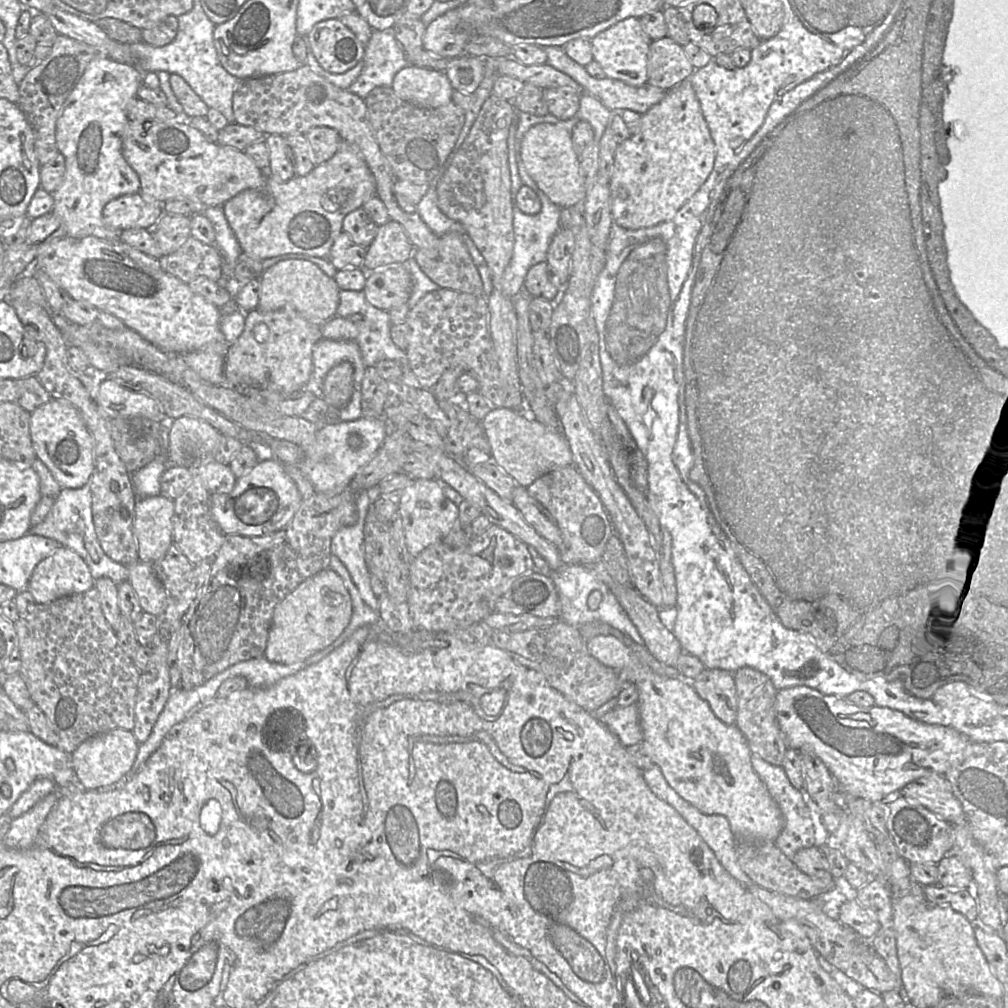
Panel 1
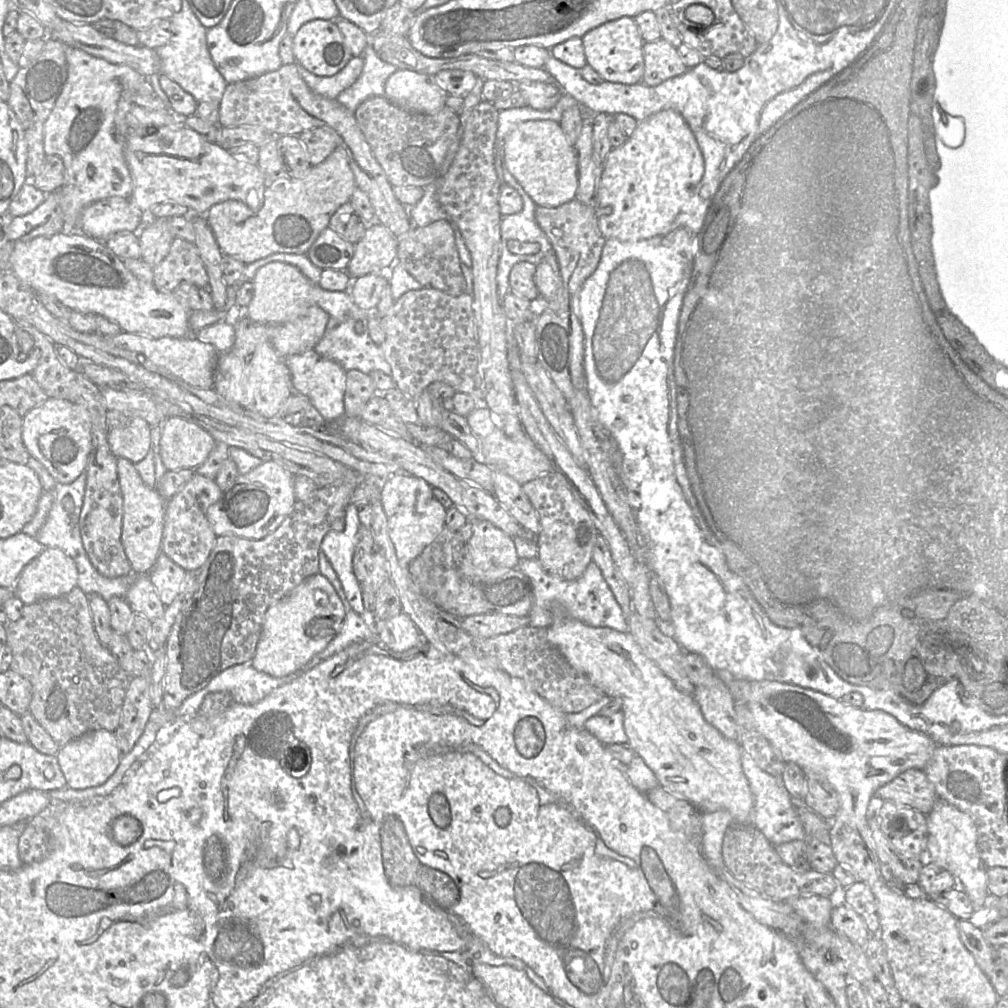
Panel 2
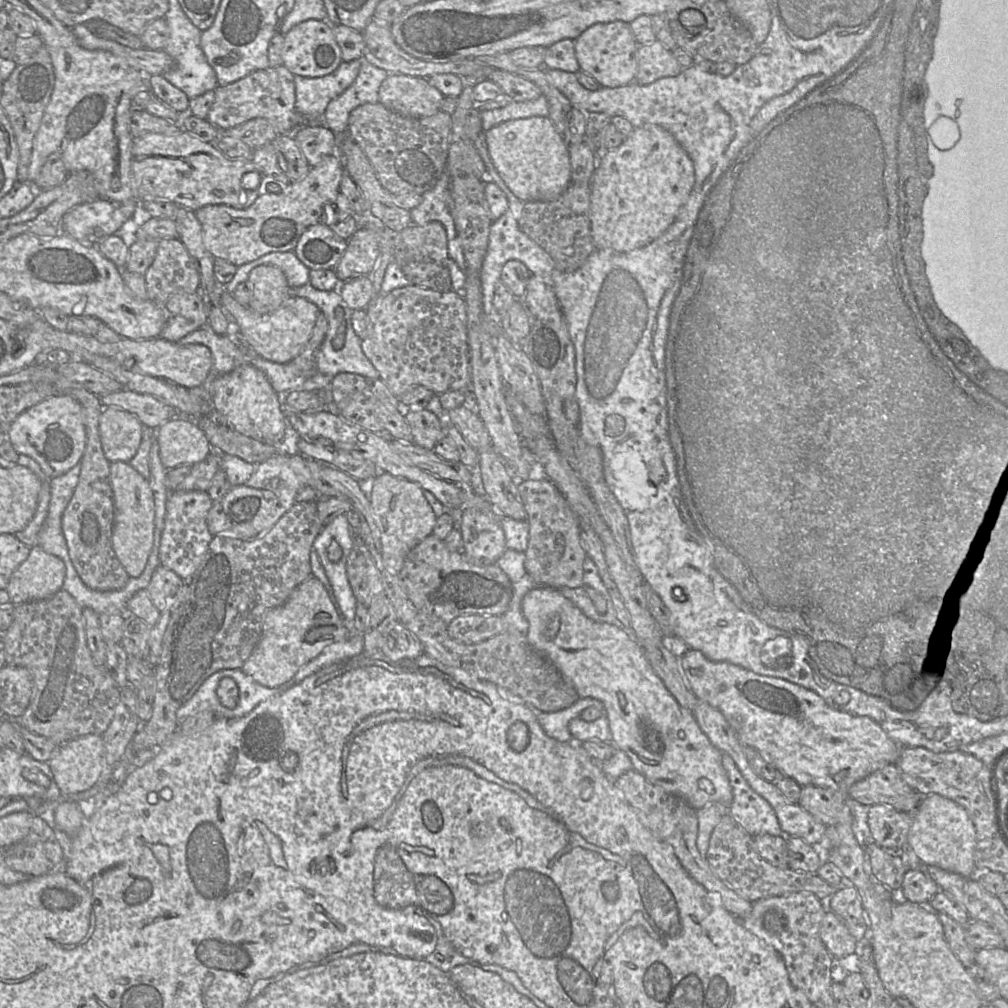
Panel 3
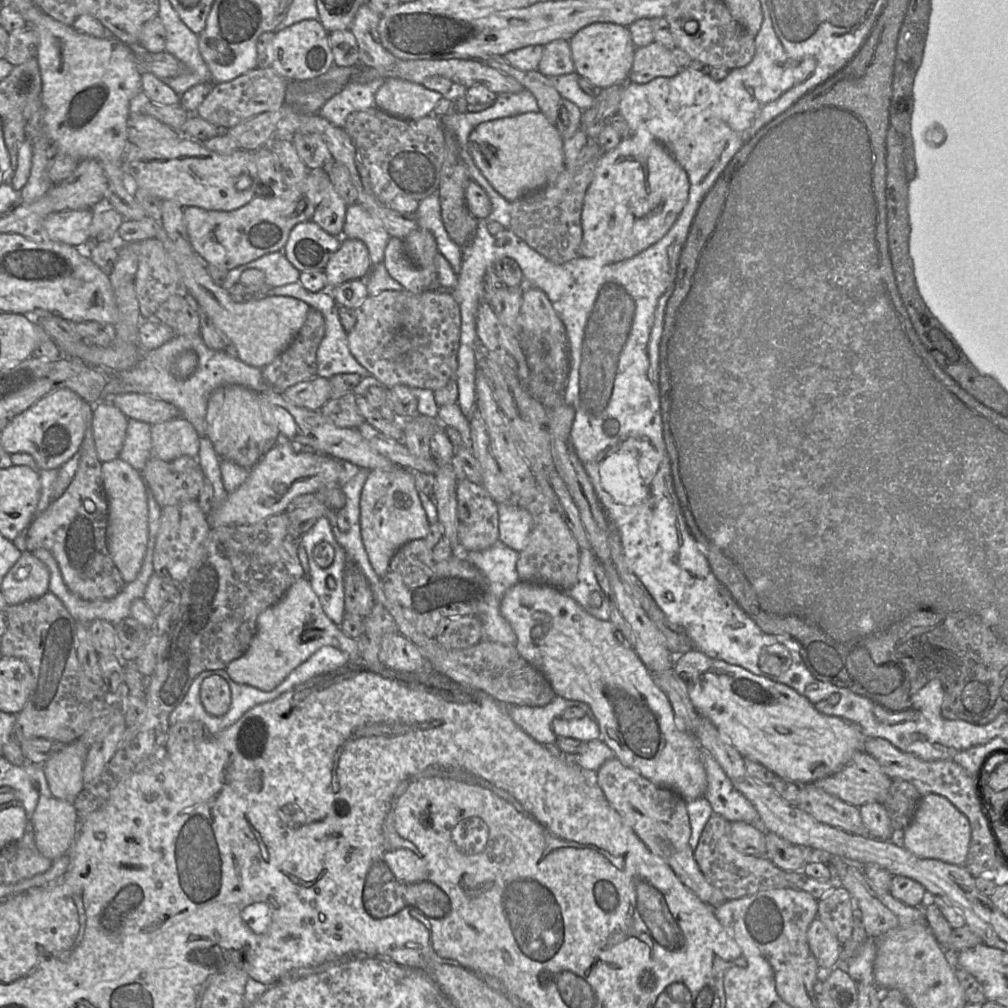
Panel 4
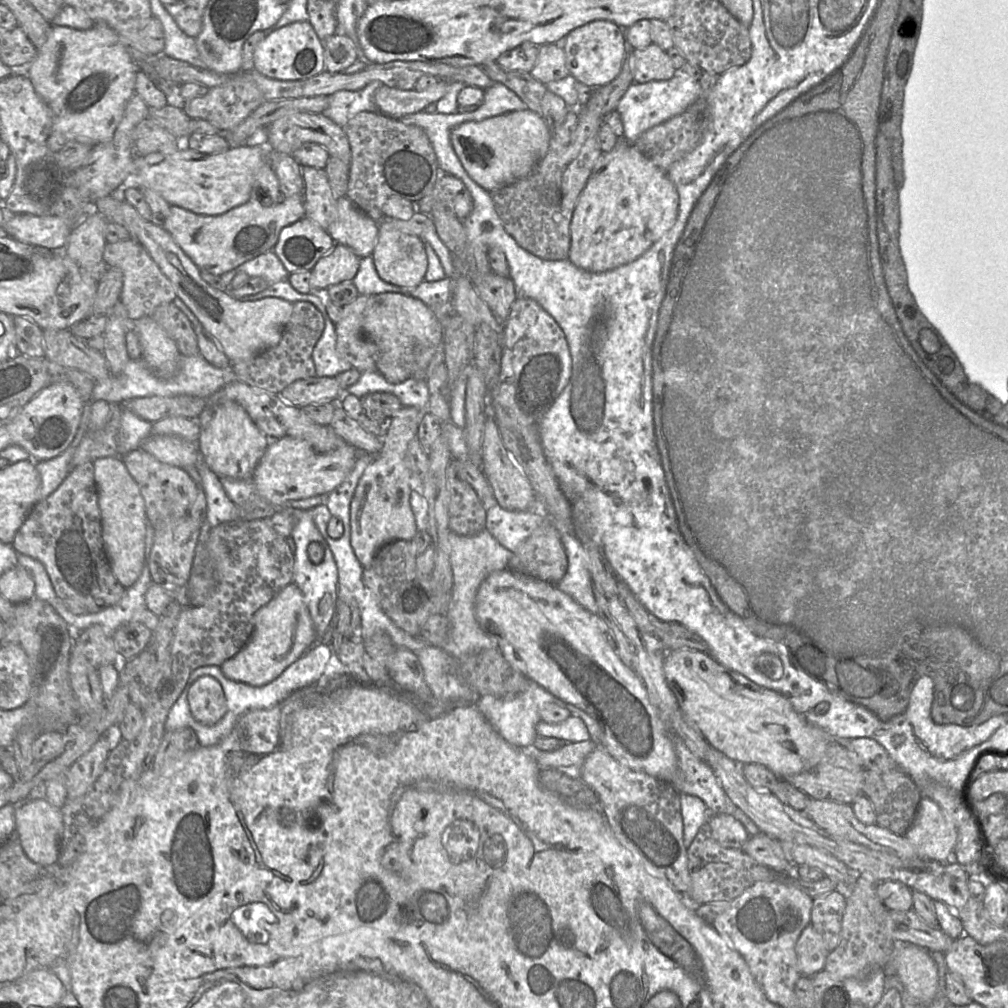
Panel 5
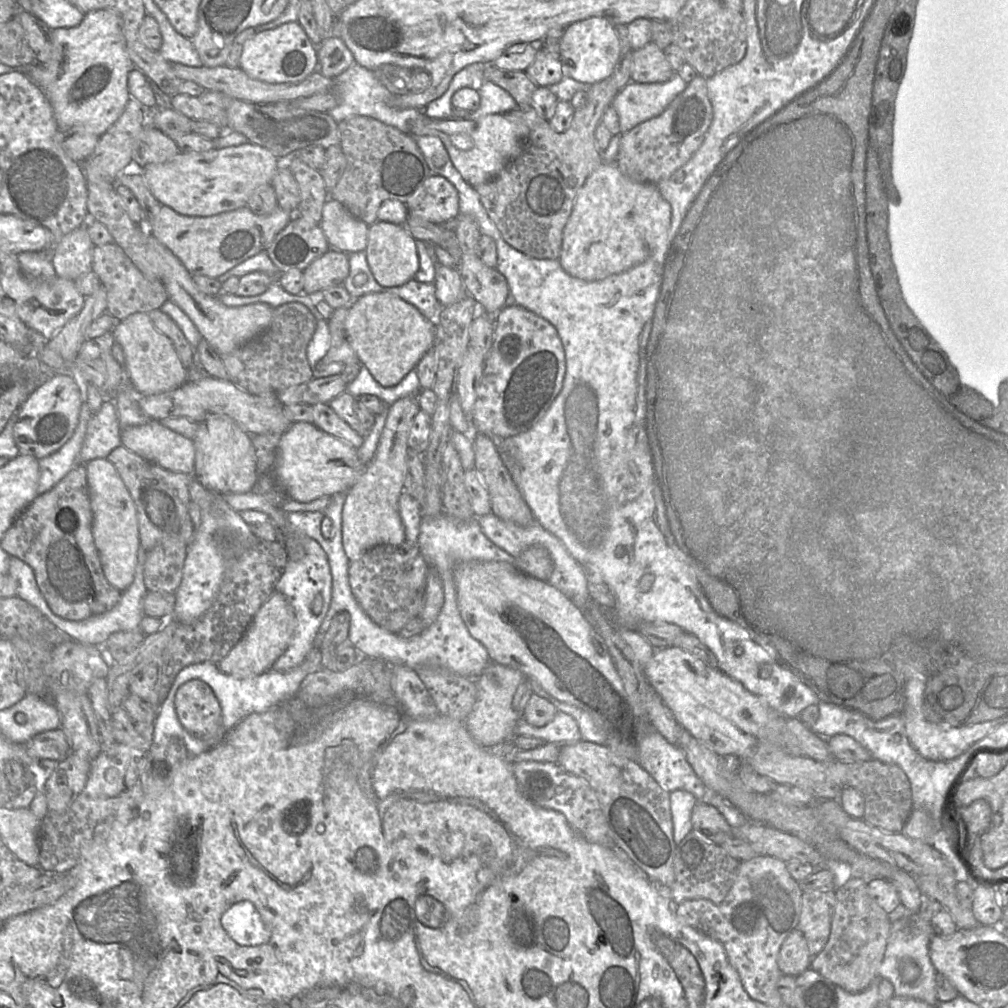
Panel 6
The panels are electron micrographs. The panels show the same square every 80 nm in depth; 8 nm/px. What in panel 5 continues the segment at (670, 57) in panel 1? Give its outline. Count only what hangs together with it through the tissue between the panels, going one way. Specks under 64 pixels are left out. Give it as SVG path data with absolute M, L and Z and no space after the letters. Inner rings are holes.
M651 43L644 49L633 49L633 80L645 83L654 80L669 80L676 69L667 52Z

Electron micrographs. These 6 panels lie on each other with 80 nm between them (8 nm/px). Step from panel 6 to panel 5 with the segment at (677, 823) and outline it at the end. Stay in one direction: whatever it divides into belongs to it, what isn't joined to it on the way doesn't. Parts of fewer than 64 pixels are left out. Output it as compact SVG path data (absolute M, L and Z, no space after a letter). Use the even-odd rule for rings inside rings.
M680 794L681 813L683 818L683 838L688 847L699 829L707 822L709 809L704 801L695 795Z

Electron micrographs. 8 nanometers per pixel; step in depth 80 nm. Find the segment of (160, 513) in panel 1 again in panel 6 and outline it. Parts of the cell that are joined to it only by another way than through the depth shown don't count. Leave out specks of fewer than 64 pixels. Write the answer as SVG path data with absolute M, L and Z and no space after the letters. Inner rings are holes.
M105 459L85 464L93 512L92 532L104 575L117 590L125 591L133 582L140 548L137 513L130 493L114 465Z

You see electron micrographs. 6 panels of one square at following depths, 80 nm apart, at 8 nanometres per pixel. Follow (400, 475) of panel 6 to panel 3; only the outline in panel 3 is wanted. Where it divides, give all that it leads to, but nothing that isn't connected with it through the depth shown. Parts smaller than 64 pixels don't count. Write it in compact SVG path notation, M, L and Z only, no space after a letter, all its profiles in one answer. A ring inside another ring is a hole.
M380 471L370 481L370 529L379 538L382 570L399 574L407 554L432 535L437 516L424 496L423 488L408 478Z

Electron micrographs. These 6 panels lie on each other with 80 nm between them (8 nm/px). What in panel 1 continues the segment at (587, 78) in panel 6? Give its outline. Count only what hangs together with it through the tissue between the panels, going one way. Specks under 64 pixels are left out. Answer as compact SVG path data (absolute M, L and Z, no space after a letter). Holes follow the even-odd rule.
M628 17L590 39L593 60L601 65L606 76L634 87L647 84L651 41L644 33L639 18L636 17Z

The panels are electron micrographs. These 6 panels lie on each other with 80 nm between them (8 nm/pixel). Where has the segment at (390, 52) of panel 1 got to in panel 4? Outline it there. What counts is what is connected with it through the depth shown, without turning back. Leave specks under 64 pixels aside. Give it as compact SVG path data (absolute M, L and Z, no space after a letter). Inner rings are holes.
M385 80L350 81L341 92L324 104L318 114L333 125L344 128L348 116L353 112L377 107L375 95Z

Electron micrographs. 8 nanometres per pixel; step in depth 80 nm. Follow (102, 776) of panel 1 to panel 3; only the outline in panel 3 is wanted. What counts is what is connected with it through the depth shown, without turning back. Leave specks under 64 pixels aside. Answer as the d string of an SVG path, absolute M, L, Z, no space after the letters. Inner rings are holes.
M89 734L59 744L48 761L62 796L92 788L105 766L102 736Z

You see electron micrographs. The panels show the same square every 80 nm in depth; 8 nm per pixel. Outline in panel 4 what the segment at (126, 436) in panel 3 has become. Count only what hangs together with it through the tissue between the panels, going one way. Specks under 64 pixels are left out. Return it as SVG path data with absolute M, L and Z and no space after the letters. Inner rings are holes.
M100 401L93 404L92 432L101 462L119 458L126 436L128 418L115 405Z

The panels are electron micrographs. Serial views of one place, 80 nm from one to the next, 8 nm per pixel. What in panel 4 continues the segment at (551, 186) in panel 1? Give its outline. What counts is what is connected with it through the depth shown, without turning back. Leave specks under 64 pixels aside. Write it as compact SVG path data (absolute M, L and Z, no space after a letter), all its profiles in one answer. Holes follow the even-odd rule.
M528 112L483 122L470 133L467 151L502 197L512 202L549 184L565 167L563 136L544 114Z

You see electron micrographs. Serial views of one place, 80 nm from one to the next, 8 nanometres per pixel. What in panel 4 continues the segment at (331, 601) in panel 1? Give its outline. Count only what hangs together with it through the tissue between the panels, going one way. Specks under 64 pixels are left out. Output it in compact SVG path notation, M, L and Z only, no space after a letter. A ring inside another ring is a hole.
M303 577L294 582L277 603L259 614L256 621L256 633L248 650L243 656L229 663L225 670L231 680L236 683L247 684L263 691L270 691L323 646L334 646L347 653L349 661L355 664L361 663L358 640L345 635L340 626L327 617L309 579Z

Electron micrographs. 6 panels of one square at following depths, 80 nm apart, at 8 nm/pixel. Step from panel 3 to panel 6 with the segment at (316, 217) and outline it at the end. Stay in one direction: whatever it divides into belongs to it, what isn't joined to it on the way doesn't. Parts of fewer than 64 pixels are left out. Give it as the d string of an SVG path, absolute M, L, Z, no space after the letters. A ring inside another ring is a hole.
M162 205L149 221L149 233L169 249L192 276L218 278L248 258L265 251L294 216L279 207L271 214L259 216L244 206L210 217L194 217L178 214Z

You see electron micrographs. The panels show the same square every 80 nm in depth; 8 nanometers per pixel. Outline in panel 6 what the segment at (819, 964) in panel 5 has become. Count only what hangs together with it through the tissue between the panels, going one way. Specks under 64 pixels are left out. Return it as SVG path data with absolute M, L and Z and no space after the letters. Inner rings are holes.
M795 929L781 946L778 966L783 975L798 976L810 969L812 958L804 935L800 930Z

